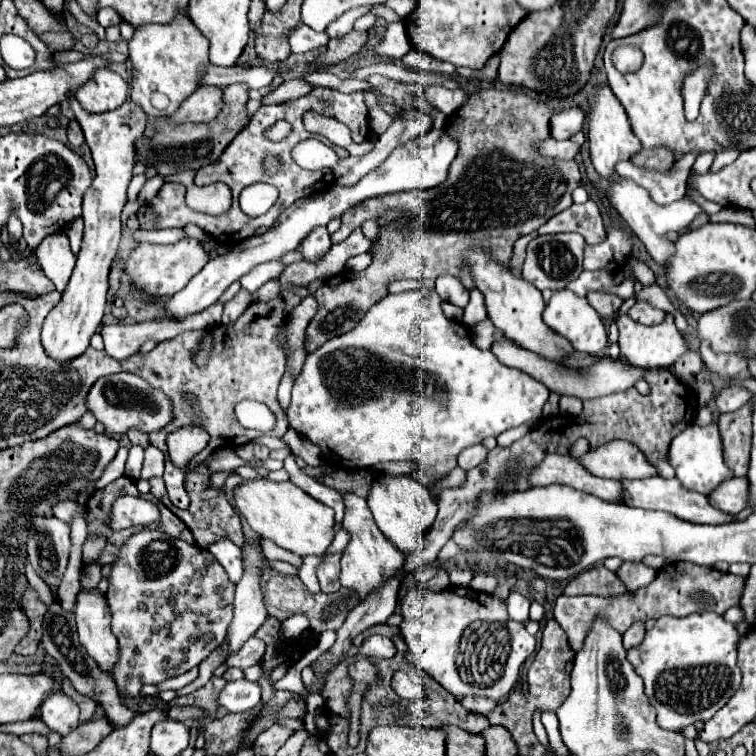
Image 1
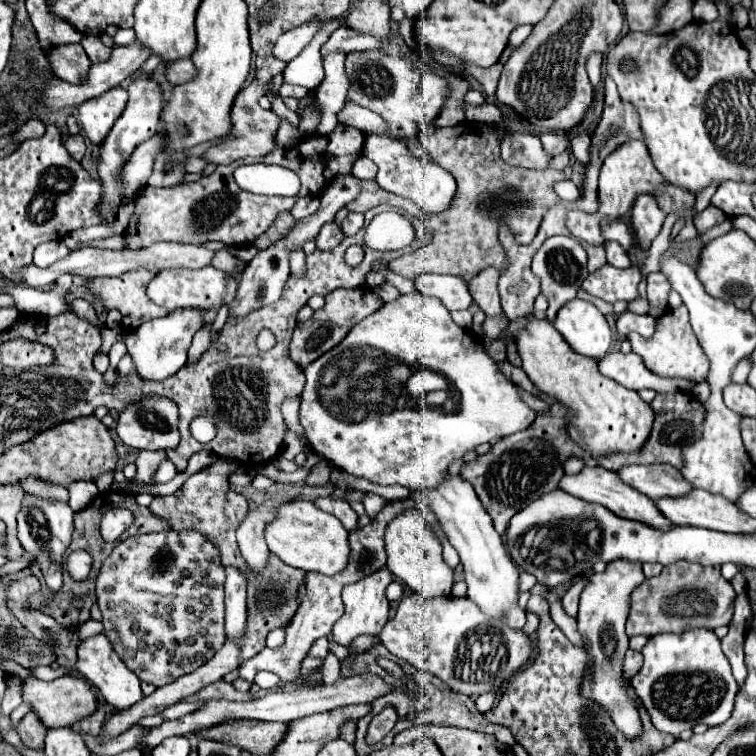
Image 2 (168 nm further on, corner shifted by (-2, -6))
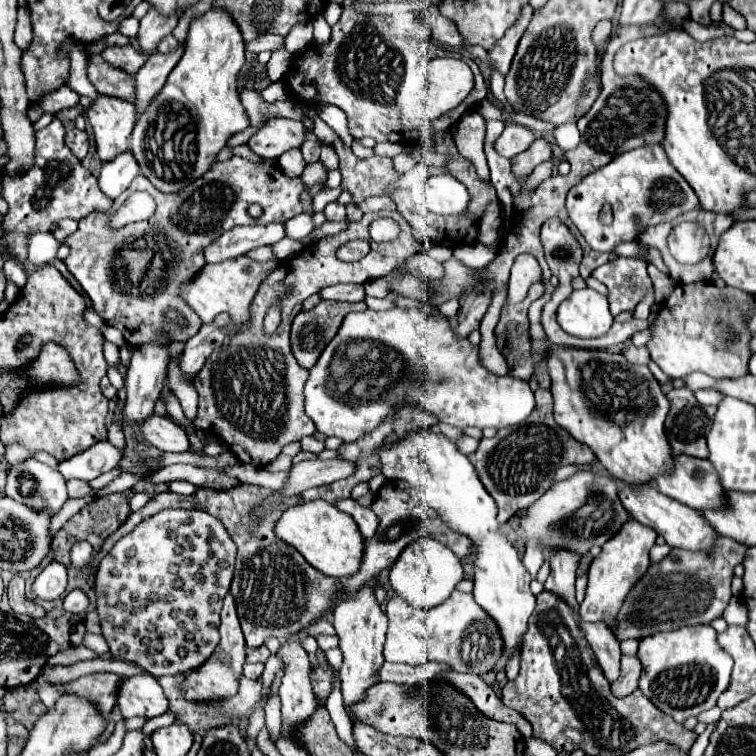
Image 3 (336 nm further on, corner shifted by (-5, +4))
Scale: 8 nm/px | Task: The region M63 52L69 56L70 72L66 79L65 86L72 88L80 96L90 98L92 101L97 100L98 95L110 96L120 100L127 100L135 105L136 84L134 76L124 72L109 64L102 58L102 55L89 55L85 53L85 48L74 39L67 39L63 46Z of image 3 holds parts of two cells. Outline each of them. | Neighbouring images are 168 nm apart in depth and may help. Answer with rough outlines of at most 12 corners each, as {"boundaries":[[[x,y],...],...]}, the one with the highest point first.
{"boundaries":[[[74,39],[63,52],[70,72],[65,86],[80,96],[97,100],[99,92],[87,75],[89,54]],[[89,55],[87,75],[99,95],[135,105],[134,76]]]}

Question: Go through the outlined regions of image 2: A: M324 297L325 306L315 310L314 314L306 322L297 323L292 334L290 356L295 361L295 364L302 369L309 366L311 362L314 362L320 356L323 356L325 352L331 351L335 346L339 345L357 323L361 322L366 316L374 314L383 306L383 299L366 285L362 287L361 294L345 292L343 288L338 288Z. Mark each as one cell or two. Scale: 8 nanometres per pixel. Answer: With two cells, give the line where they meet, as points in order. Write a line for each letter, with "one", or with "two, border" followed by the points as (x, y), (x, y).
A: one

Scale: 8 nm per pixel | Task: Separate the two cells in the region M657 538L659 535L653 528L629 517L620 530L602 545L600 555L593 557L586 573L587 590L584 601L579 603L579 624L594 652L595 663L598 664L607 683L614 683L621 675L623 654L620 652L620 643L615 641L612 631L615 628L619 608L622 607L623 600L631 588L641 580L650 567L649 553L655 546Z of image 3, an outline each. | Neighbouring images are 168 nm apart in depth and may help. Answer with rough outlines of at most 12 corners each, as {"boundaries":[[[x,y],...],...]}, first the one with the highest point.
{"boundaries":[[[629,517],[593,557],[579,619],[614,629],[659,535]],[[605,622],[580,629],[607,683],[621,675],[620,643]]]}

